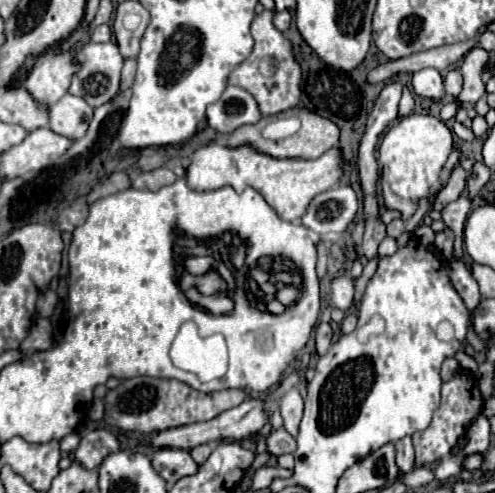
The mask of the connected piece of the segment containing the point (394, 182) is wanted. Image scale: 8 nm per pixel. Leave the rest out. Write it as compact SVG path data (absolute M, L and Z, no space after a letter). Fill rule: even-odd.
M409 114L393 122L379 146L379 182L383 204L387 210L397 210L401 220L409 220L421 198L433 198L441 190L441 170L453 150L453 136L447 124L431 114Z

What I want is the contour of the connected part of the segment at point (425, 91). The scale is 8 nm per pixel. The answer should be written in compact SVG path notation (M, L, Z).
M425 68L425 70L415 72L413 80L411 80L411 86L413 86L415 94L419 94L423 98L429 98L429 100L435 100L435 102L441 102L443 96L445 96L443 78L433 68Z

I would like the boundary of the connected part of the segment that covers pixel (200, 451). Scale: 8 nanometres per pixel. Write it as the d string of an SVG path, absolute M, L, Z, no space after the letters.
M199 444L199 446L195 446L195 448L191 450L191 458L193 458L197 464L203 464L203 462L209 458L211 450L213 450L211 444Z

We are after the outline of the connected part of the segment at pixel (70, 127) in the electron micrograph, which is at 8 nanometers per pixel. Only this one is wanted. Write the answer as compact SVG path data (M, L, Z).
M65 94L49 108L49 128L61 136L79 140L93 118L93 108L79 96Z

